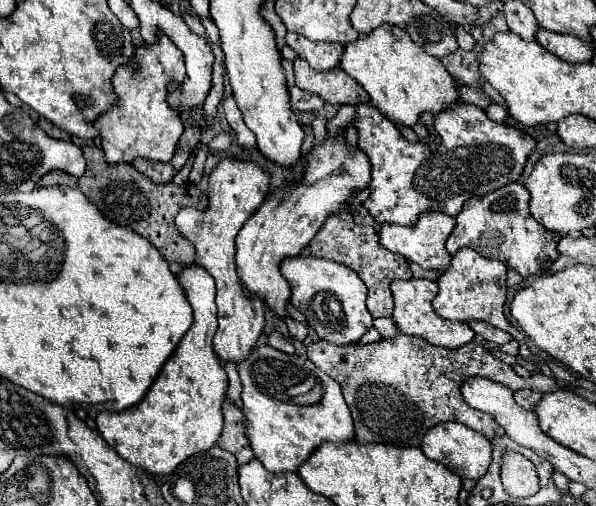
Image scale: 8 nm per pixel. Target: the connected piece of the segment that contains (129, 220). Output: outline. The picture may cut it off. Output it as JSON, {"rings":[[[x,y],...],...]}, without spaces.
{"rings":[[[84,145],[84,159],[86,159],[86,171],[82,177],[68,175],[66,171],[50,171],[40,179],[40,187],[50,187],[50,185],[68,185],[68,187],[78,187],[92,205],[100,209],[100,213],[110,219],[112,223],[118,223],[122,227],[128,227],[148,239],[160,255],[172,263],[176,261],[178,265],[186,265],[194,261],[194,245],[180,235],[176,229],[174,217],[182,207],[194,207],[194,209],[204,209],[208,205],[206,195],[192,183],[186,185],[176,185],[176,183],[164,183],[156,185],[152,183],[146,175],[140,175],[130,163],[108,163],[104,159],[102,149],[94,145]]]}

